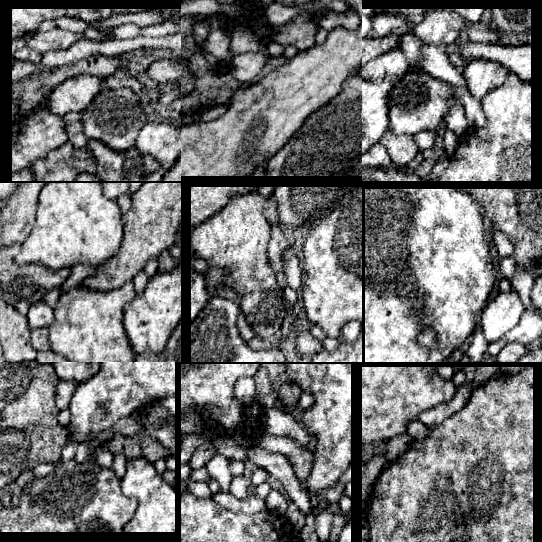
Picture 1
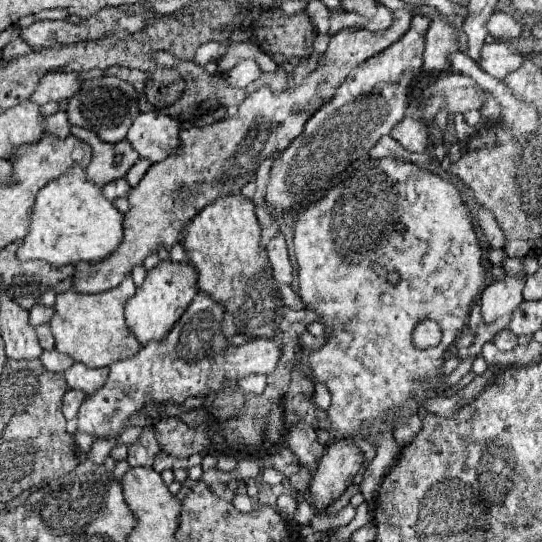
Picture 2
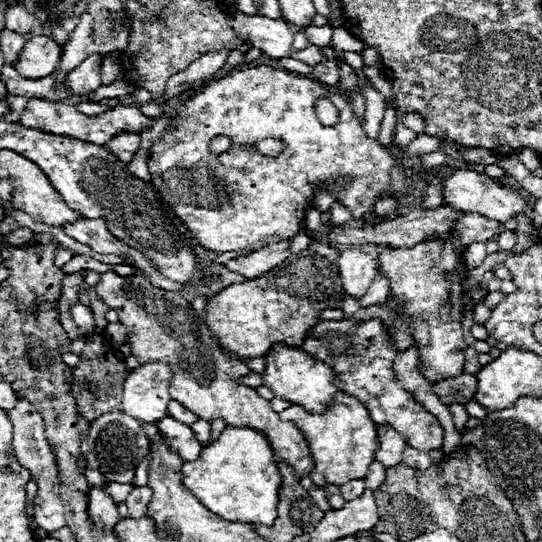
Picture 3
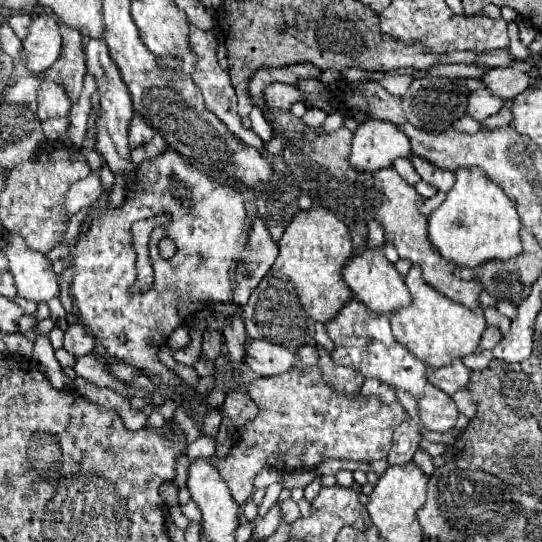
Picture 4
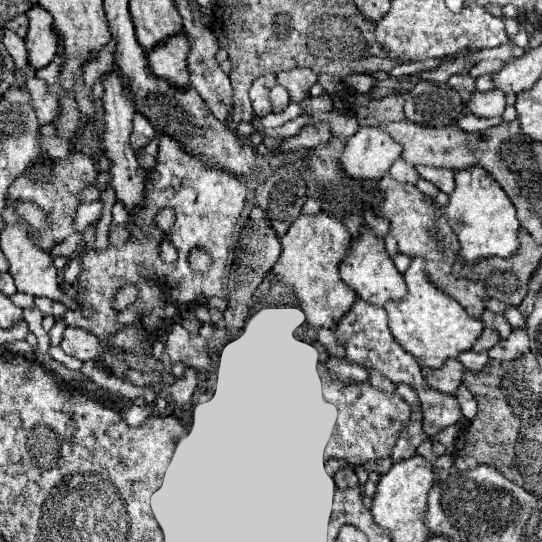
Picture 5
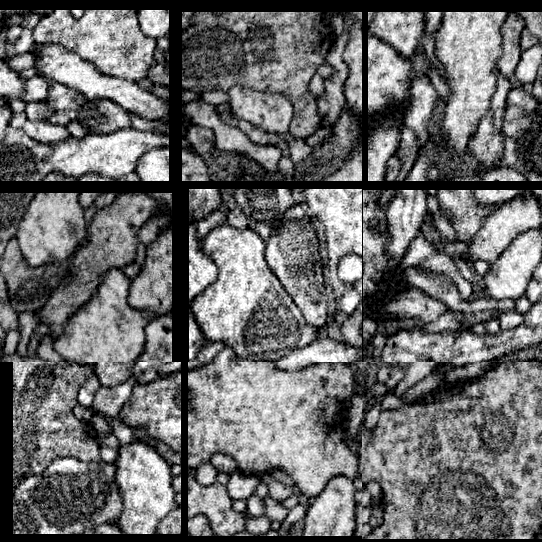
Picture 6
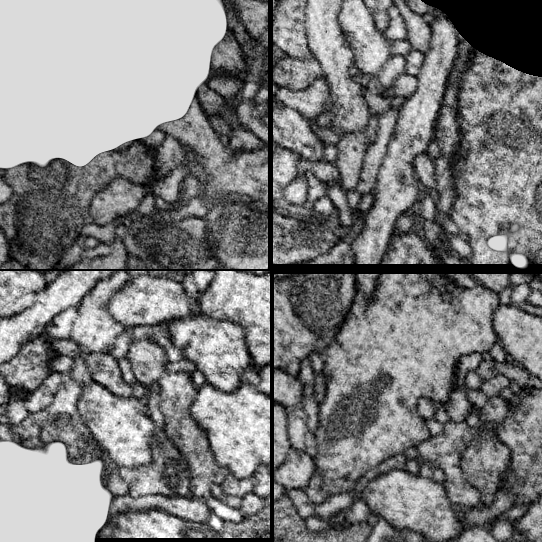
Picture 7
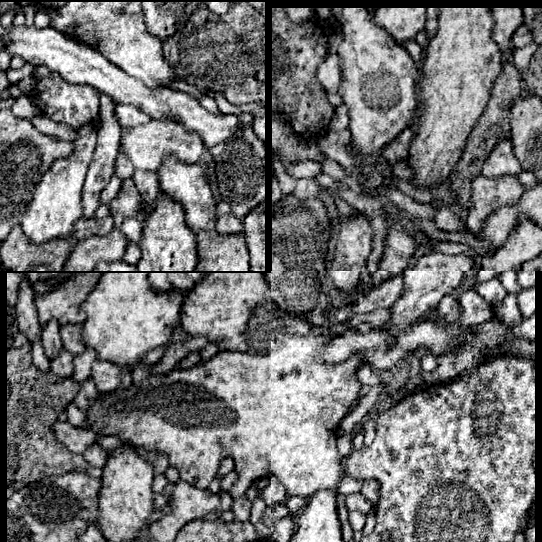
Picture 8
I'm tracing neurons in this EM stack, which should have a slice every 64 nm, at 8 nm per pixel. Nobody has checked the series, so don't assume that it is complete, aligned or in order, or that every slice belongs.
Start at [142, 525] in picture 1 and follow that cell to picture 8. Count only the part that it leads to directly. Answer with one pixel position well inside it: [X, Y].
[126, 500]

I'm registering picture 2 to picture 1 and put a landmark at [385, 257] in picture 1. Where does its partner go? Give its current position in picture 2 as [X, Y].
[382, 249]

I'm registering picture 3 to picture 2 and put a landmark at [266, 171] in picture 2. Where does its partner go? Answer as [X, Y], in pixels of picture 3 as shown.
[172, 283]

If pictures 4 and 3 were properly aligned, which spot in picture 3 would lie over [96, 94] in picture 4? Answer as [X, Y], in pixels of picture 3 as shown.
[83, 109]

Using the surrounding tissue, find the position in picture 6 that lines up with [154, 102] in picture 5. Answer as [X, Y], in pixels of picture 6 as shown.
[393, 114]

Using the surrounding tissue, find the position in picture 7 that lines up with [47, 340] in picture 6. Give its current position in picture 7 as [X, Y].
[226, 485]

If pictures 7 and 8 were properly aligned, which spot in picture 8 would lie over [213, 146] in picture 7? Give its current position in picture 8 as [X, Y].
[358, 175]

